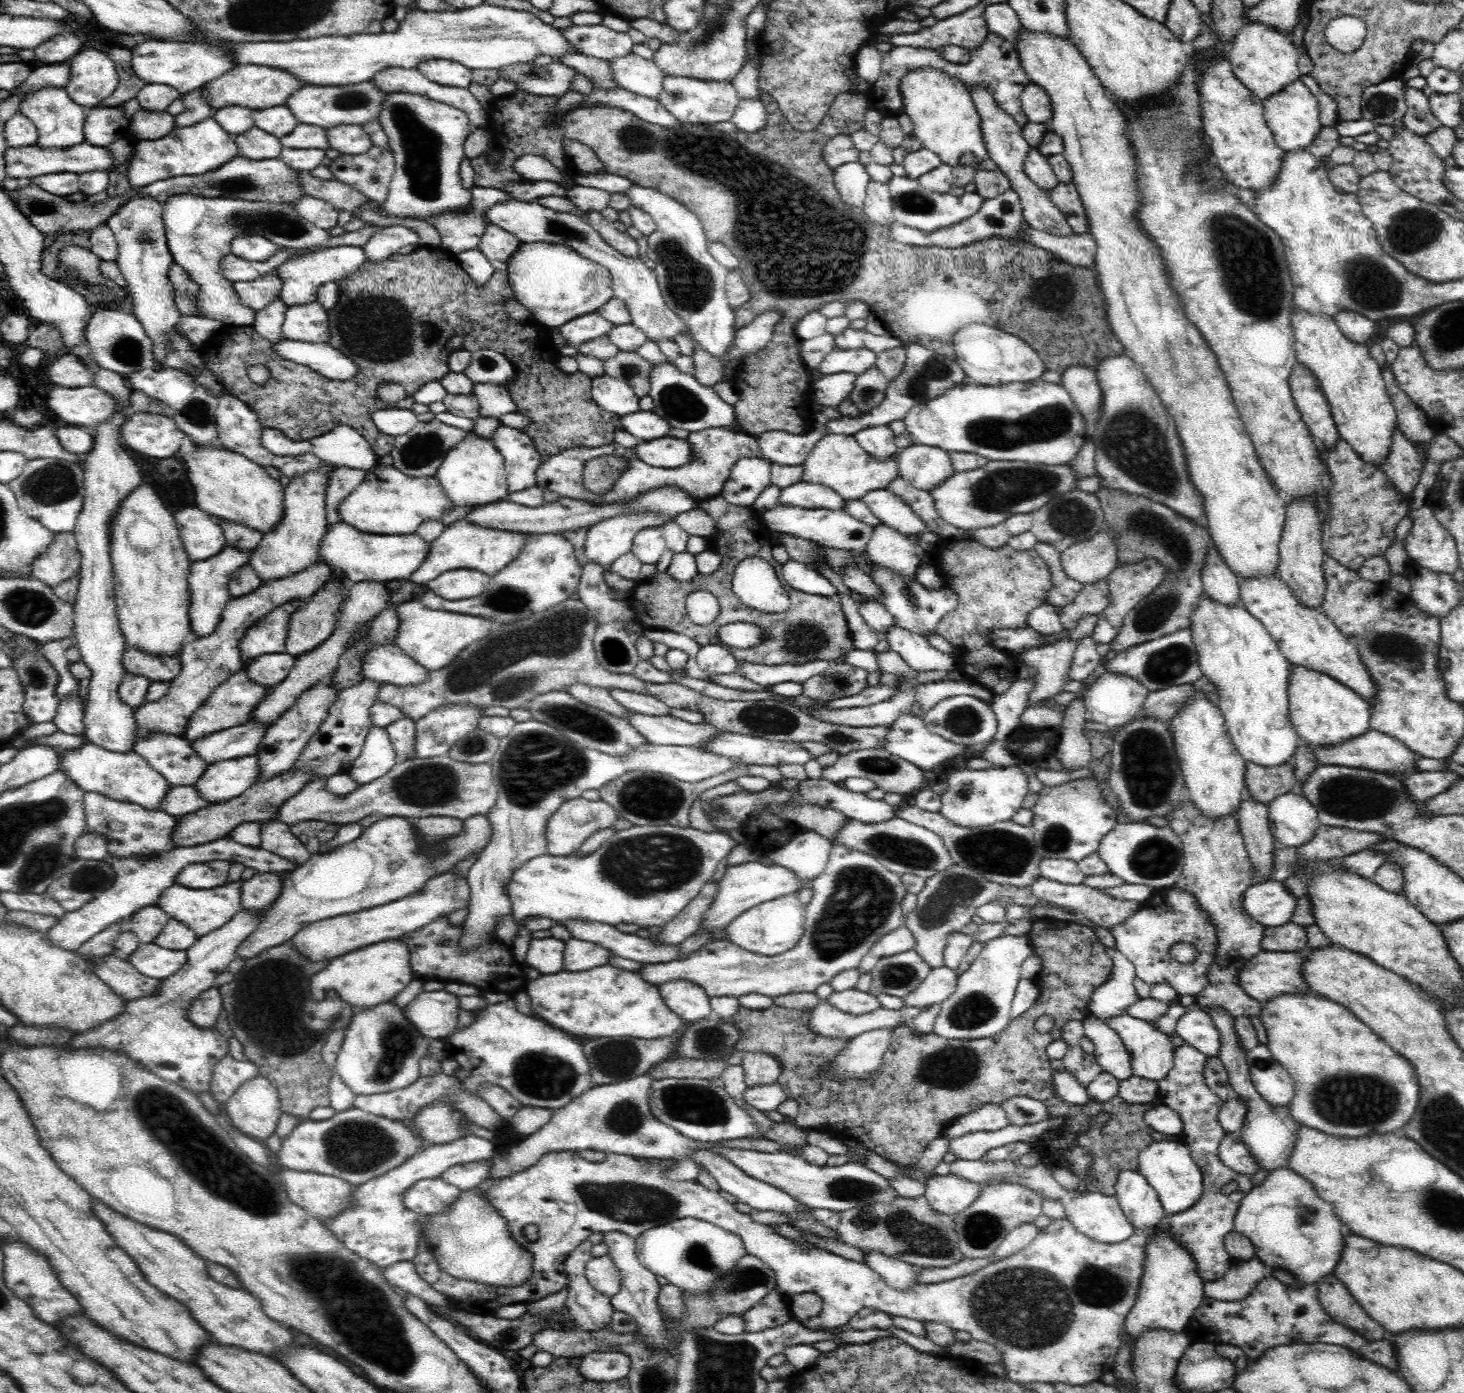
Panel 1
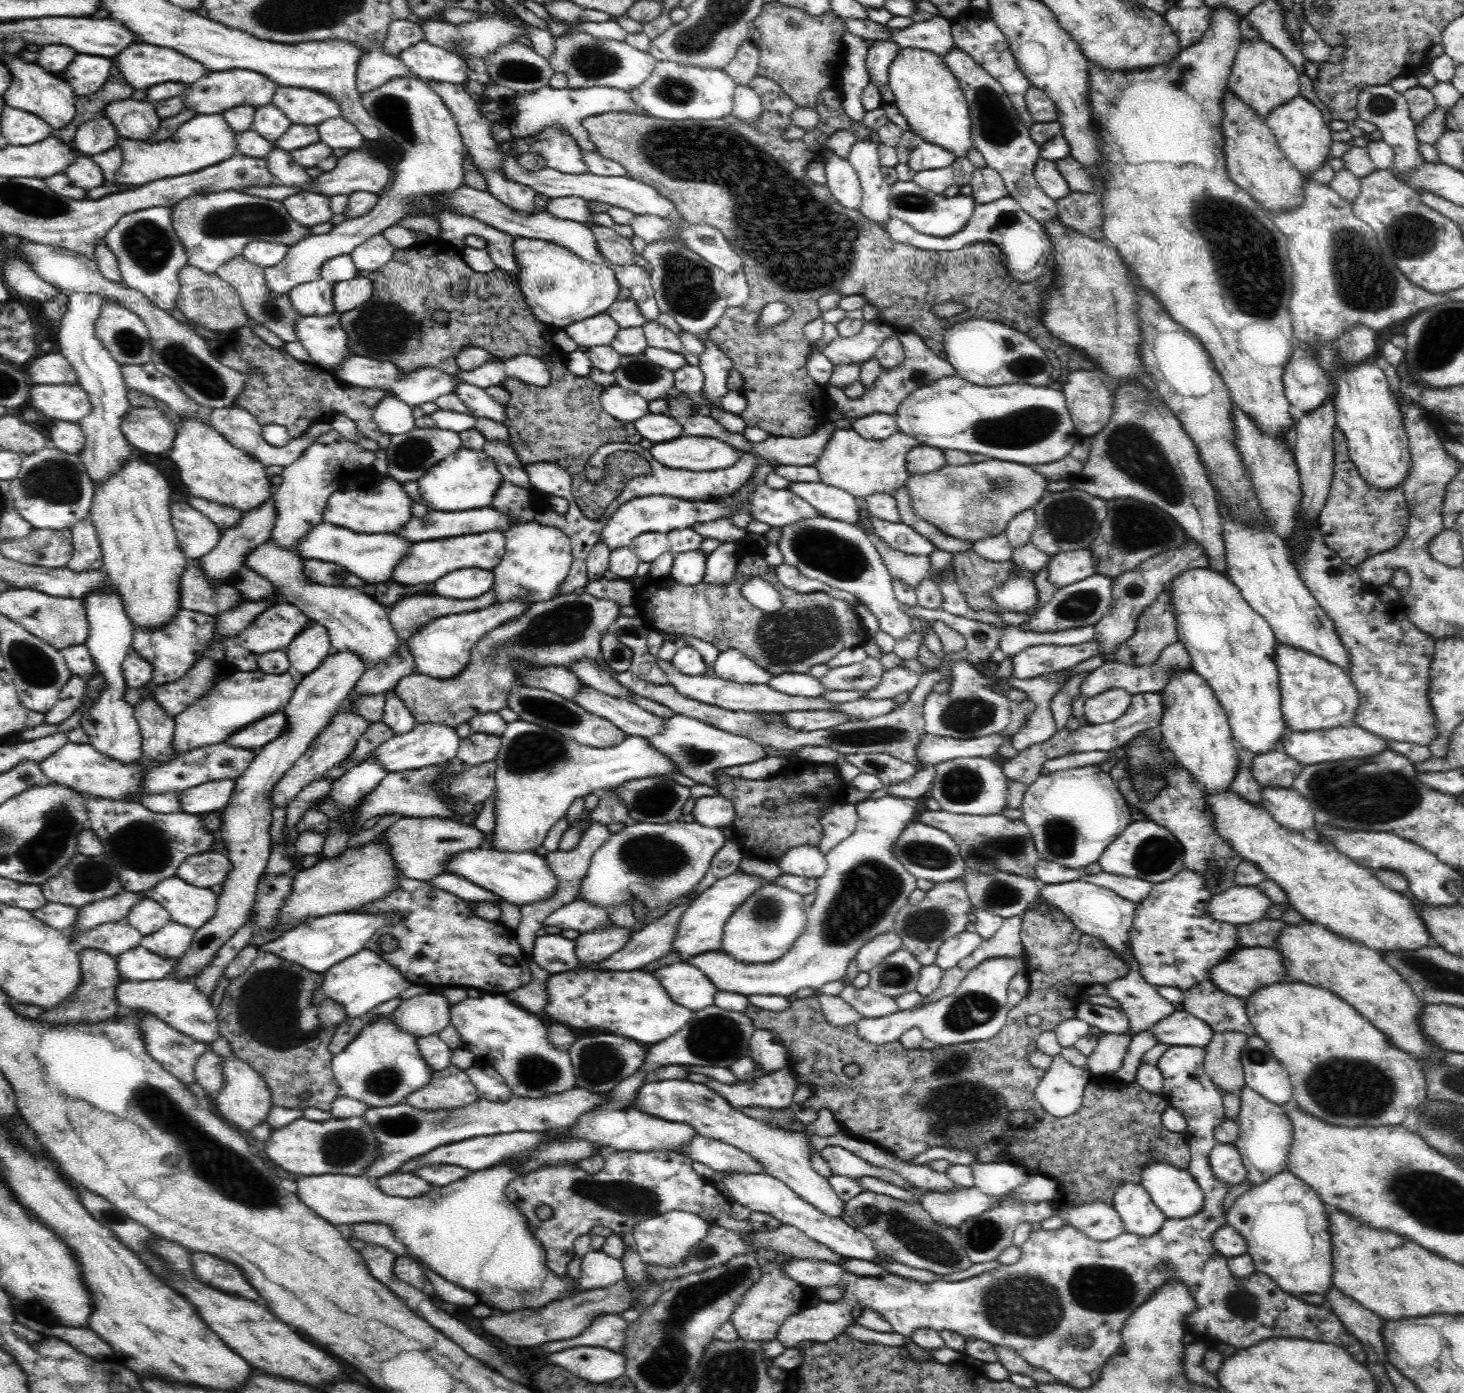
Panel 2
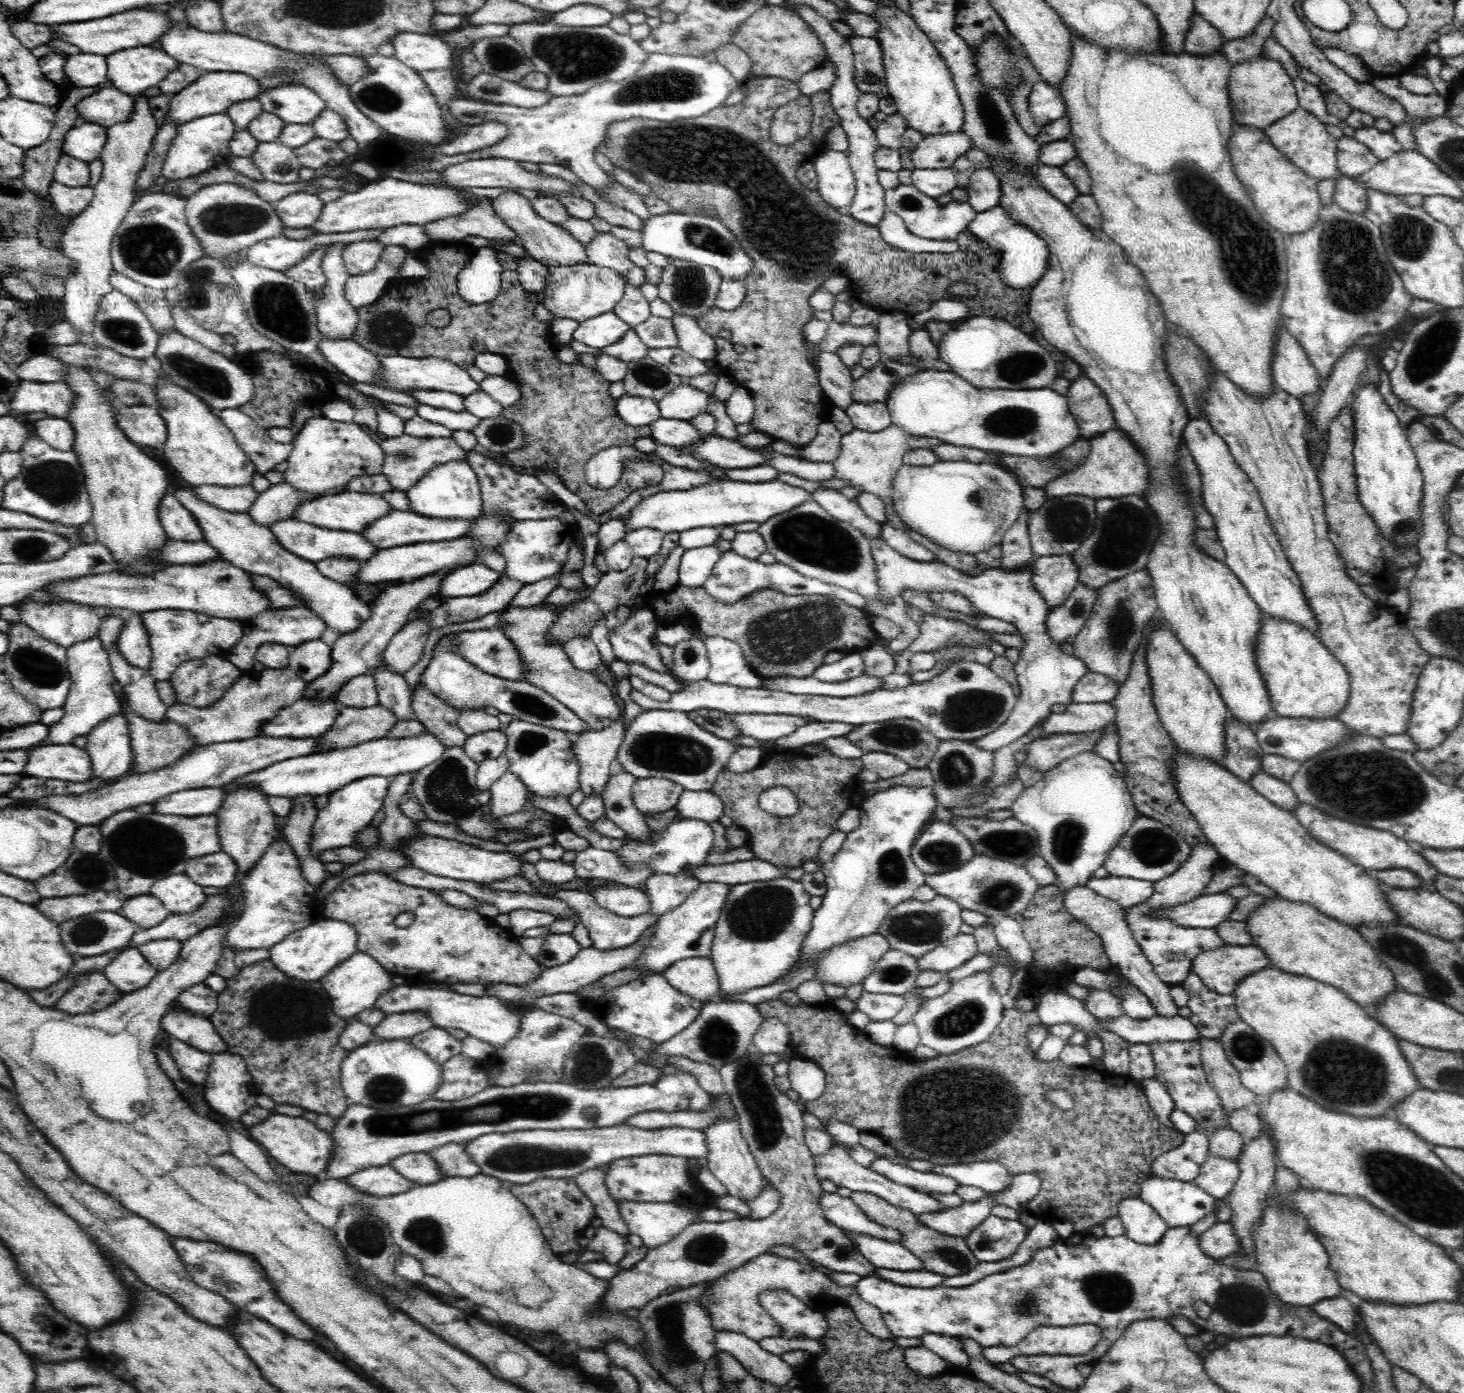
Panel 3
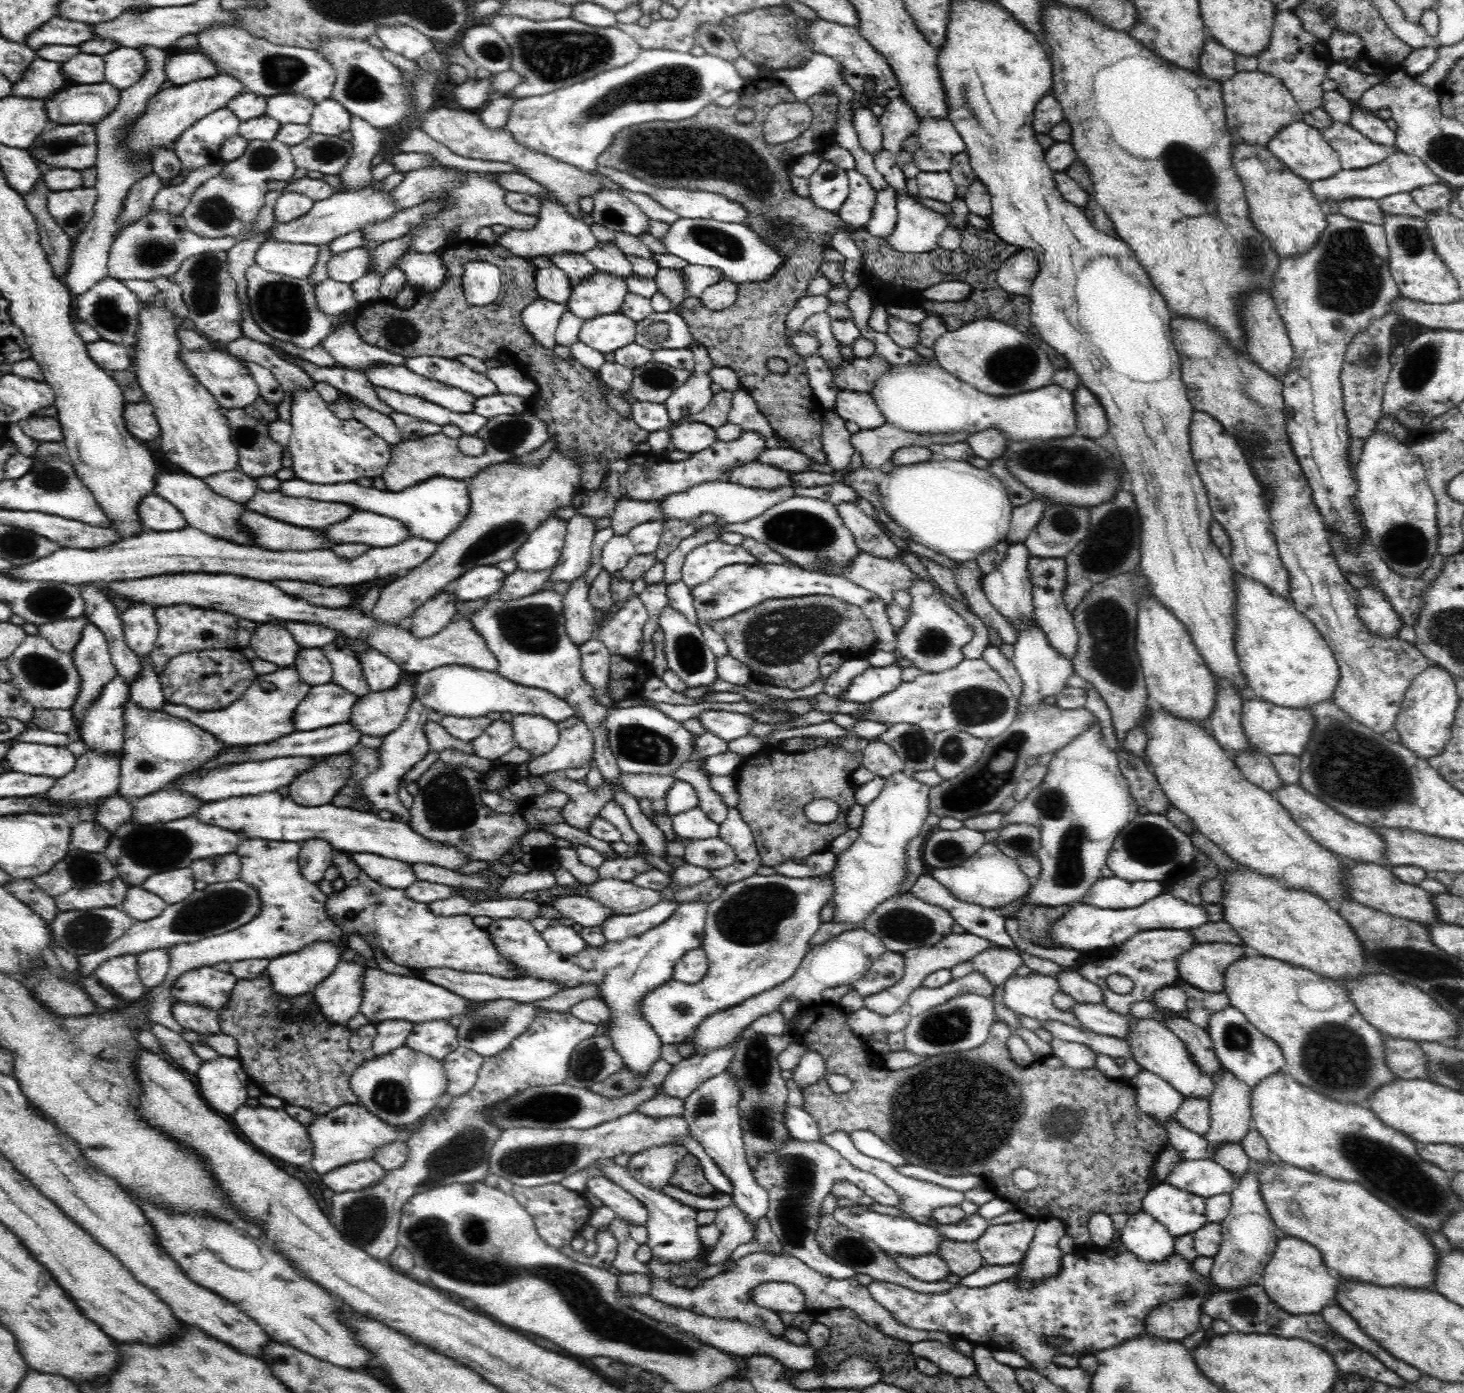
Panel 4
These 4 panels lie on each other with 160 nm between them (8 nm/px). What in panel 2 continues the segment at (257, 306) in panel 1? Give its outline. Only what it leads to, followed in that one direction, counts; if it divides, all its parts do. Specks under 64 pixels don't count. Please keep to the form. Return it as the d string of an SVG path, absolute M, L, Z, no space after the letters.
M410 77L389 80L380 88L361 94L361 102L382 136L392 140L402 150L402 158L396 164L395 172L391 176L391 182L388 188L380 194L376 206L368 214L352 220L346 219L342 224L335 226L326 234L308 235L295 245L290 246L284 258L276 266L264 268L264 283L266 283L268 293L272 297L281 297L286 295L290 288L294 288L298 284L312 282L312 280L319 278L320 266L326 260L342 254L351 254L359 244L362 244L371 236L380 234L384 228L390 228L390 226L399 223L406 217L430 217L430 219L434 219L439 237L459 250L465 247L466 235L479 236L484 242L484 249L488 253L489 259L496 265L496 269L516 275L518 265L516 265L516 259L514 259L516 252L513 247L515 241L513 236L478 220L475 216L454 212L439 200L442 195L453 193L464 186L463 154L467 152L464 138L458 130L455 118L450 114L451 110L446 106L442 98L430 88L430 85L424 84L420 79Z

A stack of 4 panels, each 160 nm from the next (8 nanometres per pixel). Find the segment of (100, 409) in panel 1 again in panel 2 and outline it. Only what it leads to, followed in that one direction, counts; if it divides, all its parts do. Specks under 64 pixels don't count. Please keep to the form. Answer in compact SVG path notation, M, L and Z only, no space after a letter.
M44 384L32 388L32 406L50 419L80 423L92 412L89 394L79 385Z

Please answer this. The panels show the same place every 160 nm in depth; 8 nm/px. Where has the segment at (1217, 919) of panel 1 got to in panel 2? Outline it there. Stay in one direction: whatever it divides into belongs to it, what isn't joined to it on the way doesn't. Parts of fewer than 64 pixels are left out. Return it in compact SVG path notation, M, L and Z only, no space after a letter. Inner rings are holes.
M1120 758L1120 761L1108 773L1110 779L1114 781L1120 794L1131 806L1141 810L1144 815L1148 815L1148 821L1156 822L1178 839L1178 843L1183 849L1184 869L1200 875L1212 897L1238 886L1234 882L1234 878L1236 878L1237 866L1245 861L1244 857L1236 853L1228 840L1222 839L1222 835L1218 833L1216 819L1212 817L1205 803L1204 791L1192 781L1192 775L1176 762L1173 769L1165 774L1167 785L1159 792L1159 797L1156 797L1151 803L1144 803L1138 801L1132 785L1130 785L1128 771L1124 769L1124 766L1126 763L1124 763L1124 759ZM1208 980L1183 992L1183 1009L1204 1020L1216 1033L1238 1030L1248 1036L1258 1035L1247 1015L1247 999L1222 992Z

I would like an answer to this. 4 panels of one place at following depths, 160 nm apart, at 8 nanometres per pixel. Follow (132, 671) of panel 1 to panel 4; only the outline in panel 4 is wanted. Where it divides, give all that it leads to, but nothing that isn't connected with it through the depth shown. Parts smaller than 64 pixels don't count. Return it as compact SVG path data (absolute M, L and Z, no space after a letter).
M186 604L156 607L154 617L156 617L158 634L156 644L148 656L148 661L150 661L154 673L158 676L161 672L164 672L172 657L187 652L200 652L208 649L243 650L248 648L252 635L259 626L259 624L234 616L232 613L216 612Z

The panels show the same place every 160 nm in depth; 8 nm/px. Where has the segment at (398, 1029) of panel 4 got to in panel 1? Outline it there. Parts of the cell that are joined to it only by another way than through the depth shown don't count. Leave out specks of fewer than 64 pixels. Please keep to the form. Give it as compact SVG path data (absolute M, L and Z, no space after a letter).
M442 989L421 992L403 1013L428 1040L443 1040L456 1032L460 1008L458 996Z

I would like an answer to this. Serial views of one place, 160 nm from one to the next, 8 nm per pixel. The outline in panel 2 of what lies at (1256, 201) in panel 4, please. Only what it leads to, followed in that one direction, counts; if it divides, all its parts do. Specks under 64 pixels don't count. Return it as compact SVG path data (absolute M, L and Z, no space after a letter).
M1228 86L1222 92L1222 118L1220 120L1221 134L1223 135L1224 160L1226 172L1230 180L1243 188L1257 201L1263 210L1292 210L1302 204L1302 173L1284 156L1278 146L1270 127L1265 123L1265 117L1258 116L1243 100L1240 100Z

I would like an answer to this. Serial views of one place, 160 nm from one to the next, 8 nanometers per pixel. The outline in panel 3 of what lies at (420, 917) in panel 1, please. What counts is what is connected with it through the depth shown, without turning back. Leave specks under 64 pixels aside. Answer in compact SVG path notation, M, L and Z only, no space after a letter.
M324 918L308 924L306 928L290 932L286 938L276 942L268 948L270 959L276 968L298 980L310 982L320 980L328 972L332 972L336 966L345 962L358 951L358 937L354 926L343 920Z

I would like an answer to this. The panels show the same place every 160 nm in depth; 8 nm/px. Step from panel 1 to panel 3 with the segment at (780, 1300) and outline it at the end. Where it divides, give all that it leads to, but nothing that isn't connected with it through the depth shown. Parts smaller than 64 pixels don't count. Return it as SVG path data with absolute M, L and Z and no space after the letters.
M774 1253L762 1254L743 1264L740 1268L727 1272L713 1281L713 1285L705 1292L700 1305L710 1311L715 1331L729 1331L745 1335L757 1343L762 1338L781 1336L782 1330L775 1320L762 1307L759 1296L763 1292L782 1290L789 1292L804 1305L814 1311L824 1312L829 1307L844 1303L851 1309L863 1329L881 1339L890 1339L892 1335L883 1322L882 1314L858 1297L854 1287L838 1287L826 1275L818 1272L810 1265L797 1263L792 1258L782 1257Z

